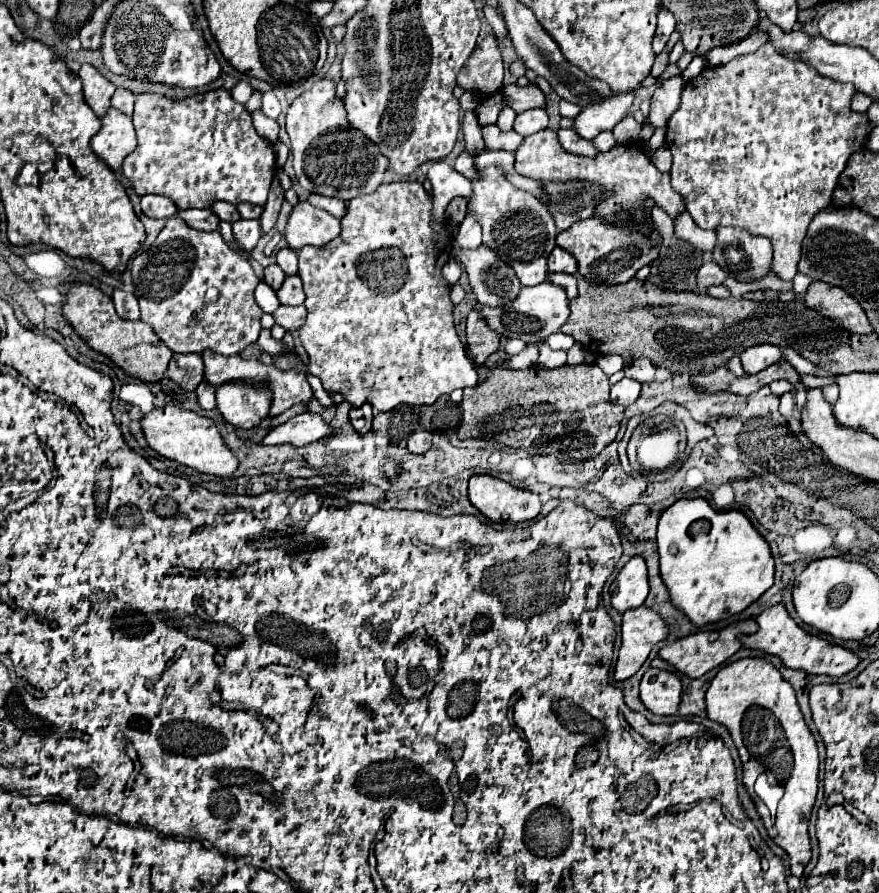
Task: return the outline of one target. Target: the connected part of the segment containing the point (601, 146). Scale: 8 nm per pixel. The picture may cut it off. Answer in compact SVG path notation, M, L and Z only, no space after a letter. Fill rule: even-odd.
M602 132L602 134L598 134L598 136L594 138L594 144L596 144L596 148L598 148L600 152L602 152L602 150L612 150L612 148L616 146L612 132Z

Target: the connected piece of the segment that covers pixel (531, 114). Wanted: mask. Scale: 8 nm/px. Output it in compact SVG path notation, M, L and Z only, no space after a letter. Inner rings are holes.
M532 108L516 116L514 120L514 130L522 136L530 136L534 132L540 132L548 128L548 114L542 108Z

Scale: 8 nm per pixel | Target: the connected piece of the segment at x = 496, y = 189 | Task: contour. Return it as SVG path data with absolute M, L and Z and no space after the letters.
M486 150L482 154L476 156L478 168L482 172L480 180L474 180L474 196L468 200L468 208L470 212L476 214L478 222L482 224L482 244L486 244L488 248L492 248L506 264L510 264L520 280L522 286L536 286L542 284L548 276L548 268L546 268L546 260L550 256L550 252L556 246L556 226L554 220L550 216L550 212L546 210L546 206L542 202L538 202L532 194L528 194L526 190L520 190L516 186L512 186L506 178L504 172L514 168L514 152L504 152L504 150Z

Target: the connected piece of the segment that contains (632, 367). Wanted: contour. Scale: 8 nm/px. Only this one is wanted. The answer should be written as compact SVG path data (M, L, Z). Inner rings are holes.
M640 358L640 360L634 360L630 364L624 366L624 372L628 378L632 380L638 380L638 382L652 382L654 380L654 364L648 360L648 358Z

